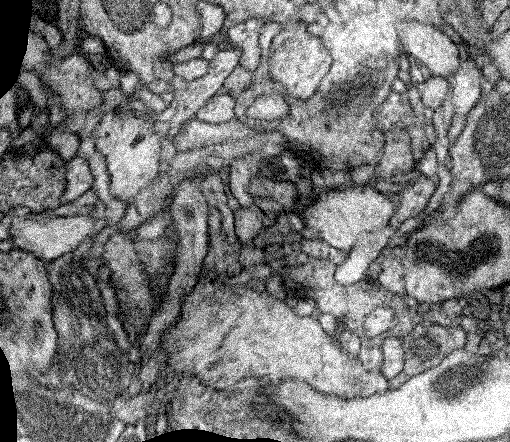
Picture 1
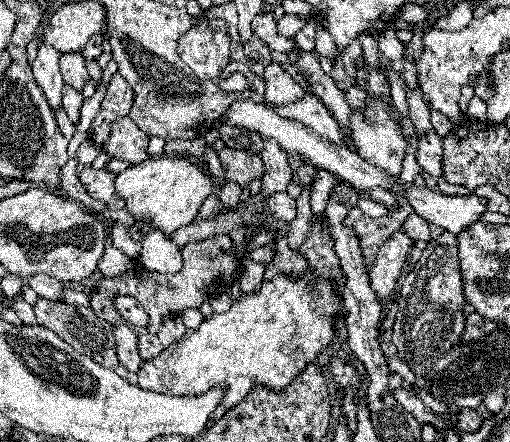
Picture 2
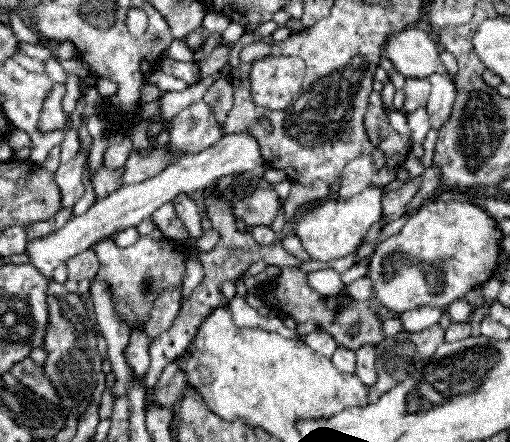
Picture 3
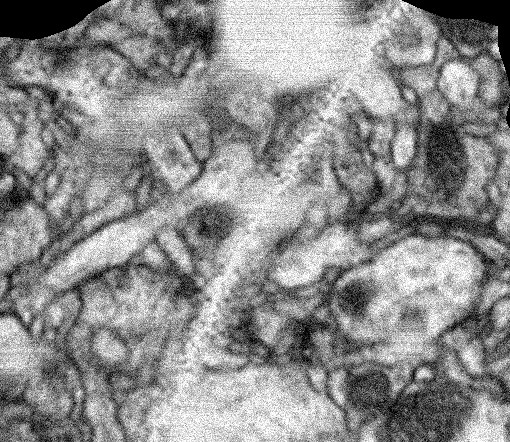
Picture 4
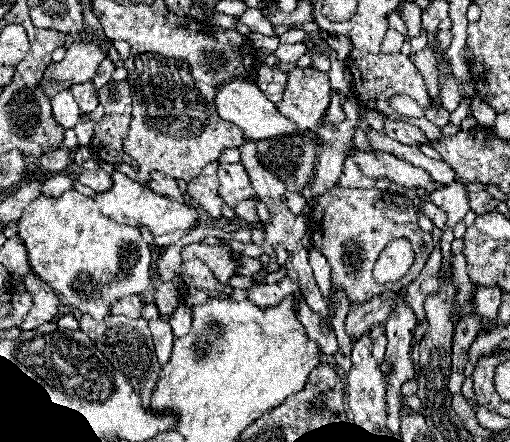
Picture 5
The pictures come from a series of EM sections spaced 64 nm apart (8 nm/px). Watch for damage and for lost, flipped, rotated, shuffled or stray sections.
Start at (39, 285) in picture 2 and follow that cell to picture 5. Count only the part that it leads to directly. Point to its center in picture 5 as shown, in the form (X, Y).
(132, 307)

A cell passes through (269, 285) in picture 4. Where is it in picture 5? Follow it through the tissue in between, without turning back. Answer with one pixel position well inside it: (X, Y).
(161, 241)

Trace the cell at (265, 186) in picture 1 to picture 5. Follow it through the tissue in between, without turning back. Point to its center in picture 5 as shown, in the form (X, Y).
(233, 177)

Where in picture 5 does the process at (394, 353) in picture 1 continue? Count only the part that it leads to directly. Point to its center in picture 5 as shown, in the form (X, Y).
(163, 337)

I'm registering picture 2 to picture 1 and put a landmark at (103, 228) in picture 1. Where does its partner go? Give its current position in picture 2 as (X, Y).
(412, 207)

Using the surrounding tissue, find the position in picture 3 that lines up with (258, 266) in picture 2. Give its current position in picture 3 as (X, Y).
(235, 292)

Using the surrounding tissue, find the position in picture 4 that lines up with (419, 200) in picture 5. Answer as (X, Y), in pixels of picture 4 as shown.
(78, 287)

